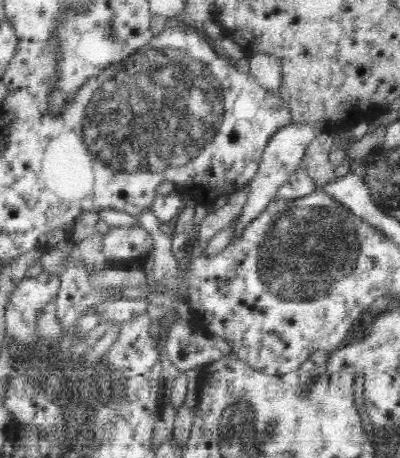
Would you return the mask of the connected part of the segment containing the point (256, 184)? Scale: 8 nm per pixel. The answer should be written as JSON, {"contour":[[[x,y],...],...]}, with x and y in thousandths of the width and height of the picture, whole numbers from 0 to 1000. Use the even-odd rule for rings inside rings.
{"contour":[[[728,271],[708,275],[690,286],[685,297],[673,301],[665,312],[658,338],[643,371],[643,378],[620,395],[623,408],[618,439],[603,459],[603,465],[590,476],[580,517],[598,517],[608,509],[608,500],[648,474],[648,465],[663,461],[663,452],[683,439],[693,426],[693,417],[703,413],[703,404],[718,400],[723,384],[750,365],[763,328],[780,303],[788,303],[803,286],[783,273],[765,271]]]}

